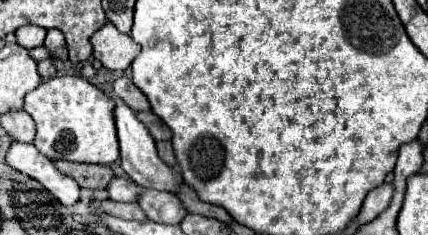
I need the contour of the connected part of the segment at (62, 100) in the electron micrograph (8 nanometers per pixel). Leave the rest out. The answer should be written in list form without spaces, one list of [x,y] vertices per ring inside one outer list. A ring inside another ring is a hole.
[[[64,75],[40,83],[24,97],[24,111],[36,123],[36,149],[48,159],[66,159],[78,163],[110,165],[118,159],[120,147],[116,139],[112,99],[84,77]]]

